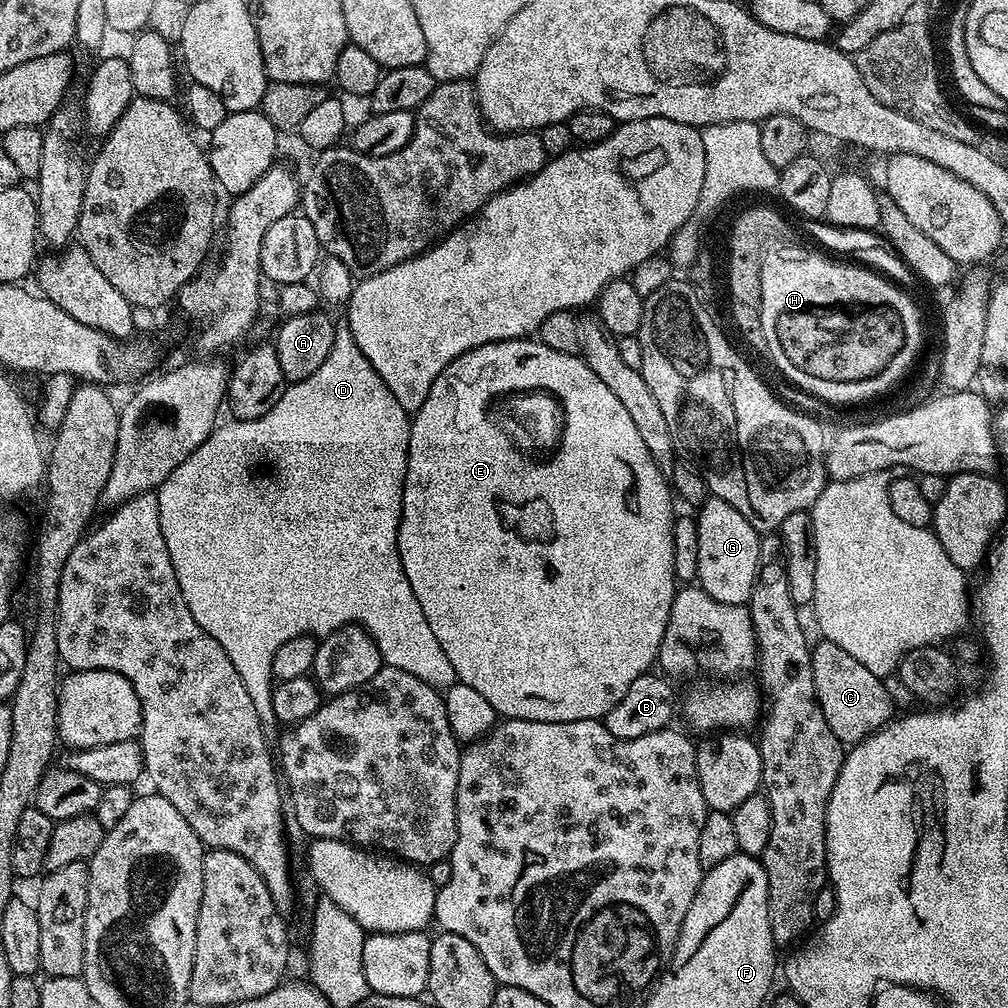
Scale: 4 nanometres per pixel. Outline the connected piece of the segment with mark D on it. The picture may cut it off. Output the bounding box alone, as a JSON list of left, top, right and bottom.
[155,326,457,710]

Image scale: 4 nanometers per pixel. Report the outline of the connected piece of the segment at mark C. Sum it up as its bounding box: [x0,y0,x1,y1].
[812,639,893,744]

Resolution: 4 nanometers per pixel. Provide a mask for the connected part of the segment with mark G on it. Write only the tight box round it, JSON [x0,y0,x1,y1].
[695,495,760,605]

